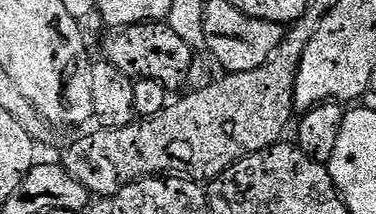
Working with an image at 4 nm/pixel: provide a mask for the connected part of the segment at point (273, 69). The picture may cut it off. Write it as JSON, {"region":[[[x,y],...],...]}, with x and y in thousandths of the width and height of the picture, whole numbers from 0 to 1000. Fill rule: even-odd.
{"region":[[[801,84],[763,136],[739,234],[729,234],[697,308],[588,350],[577,393],[553,393],[524,430],[497,435],[500,486],[521,505],[521,579],[532,579],[532,617],[521,617],[511,673],[521,673],[521,710],[543,710],[543,804],[574,785],[574,808],[593,822],[609,776],[644,738],[747,668],[753,636],[745,631],[763,607],[777,542],[782,561],[782,383],[832,145],[832,98]]]}

